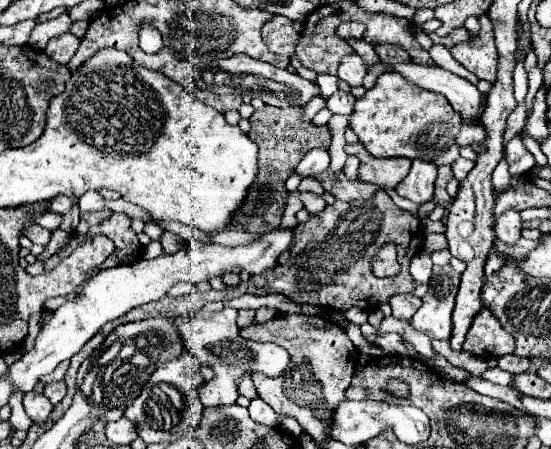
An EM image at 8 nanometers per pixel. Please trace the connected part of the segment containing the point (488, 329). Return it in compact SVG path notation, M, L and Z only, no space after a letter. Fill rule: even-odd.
M483 306L483 310L475 314L475 322L471 322L463 350L483 360L501 358L515 350L515 338L511 338L511 334L507 334L507 330L499 326L499 320L491 316L491 310Z

